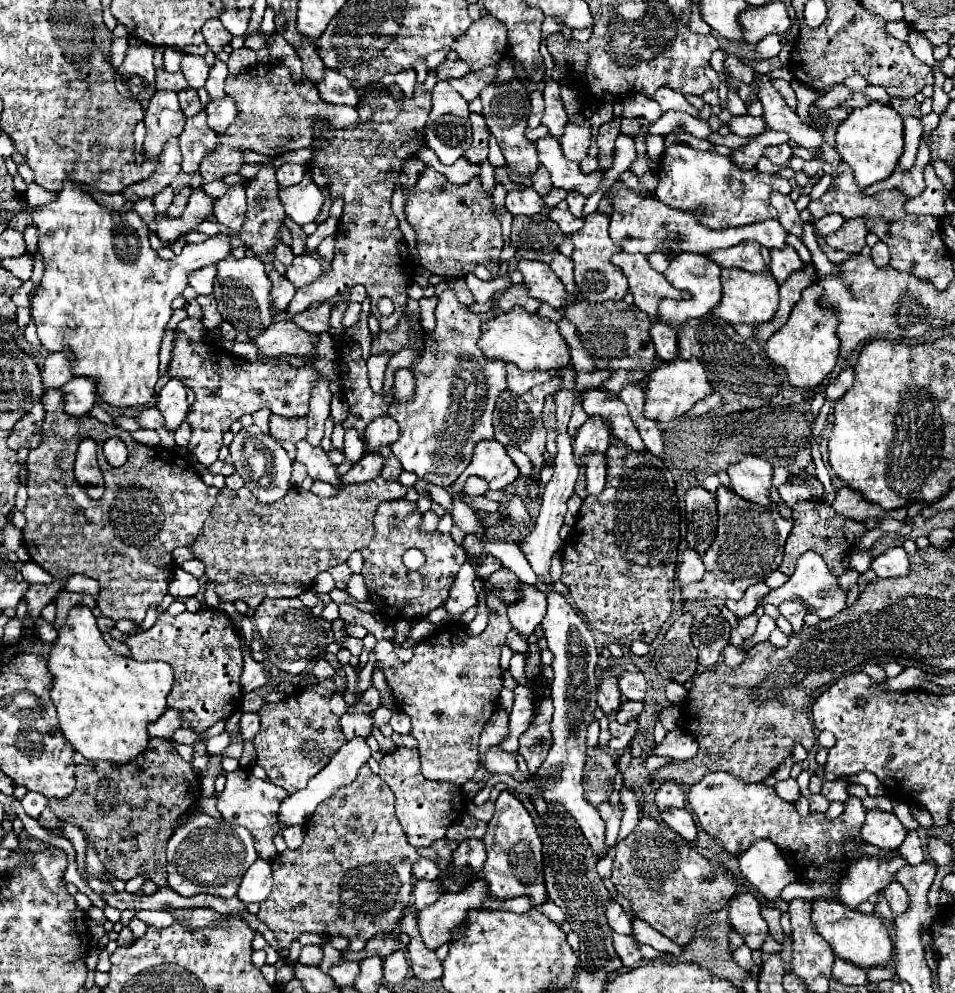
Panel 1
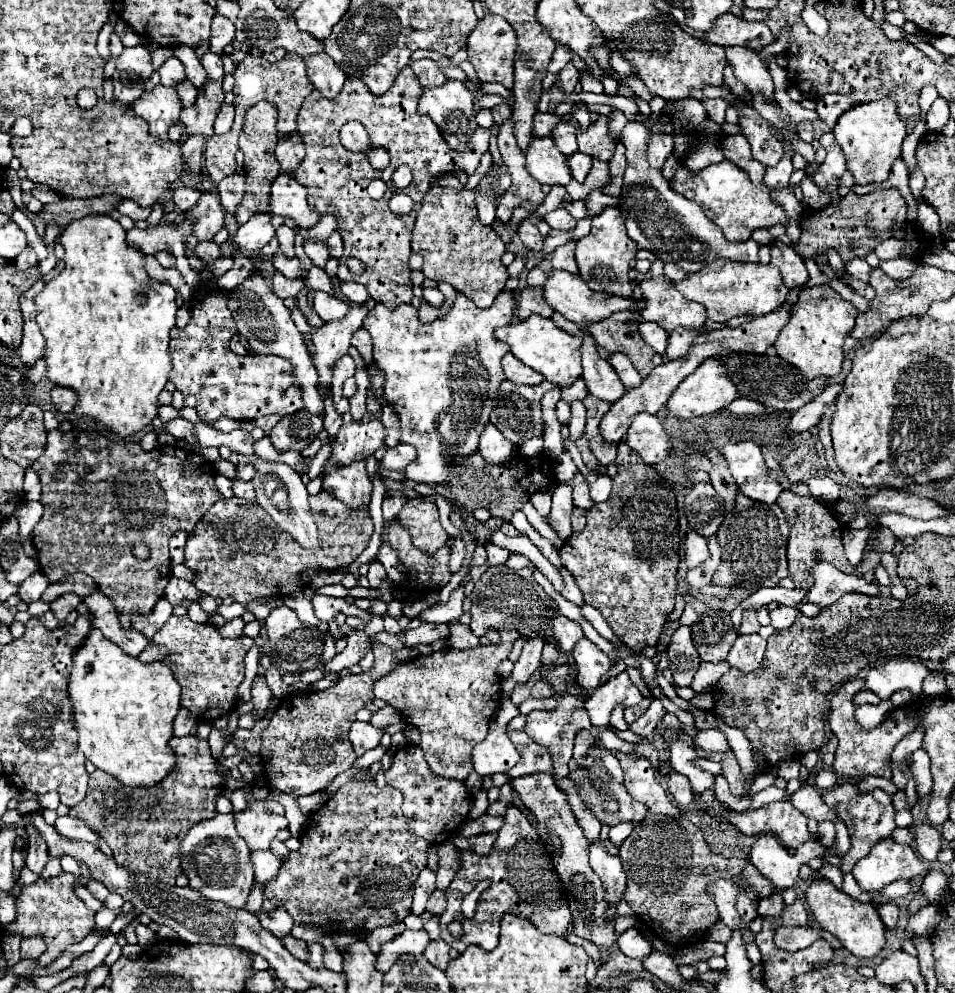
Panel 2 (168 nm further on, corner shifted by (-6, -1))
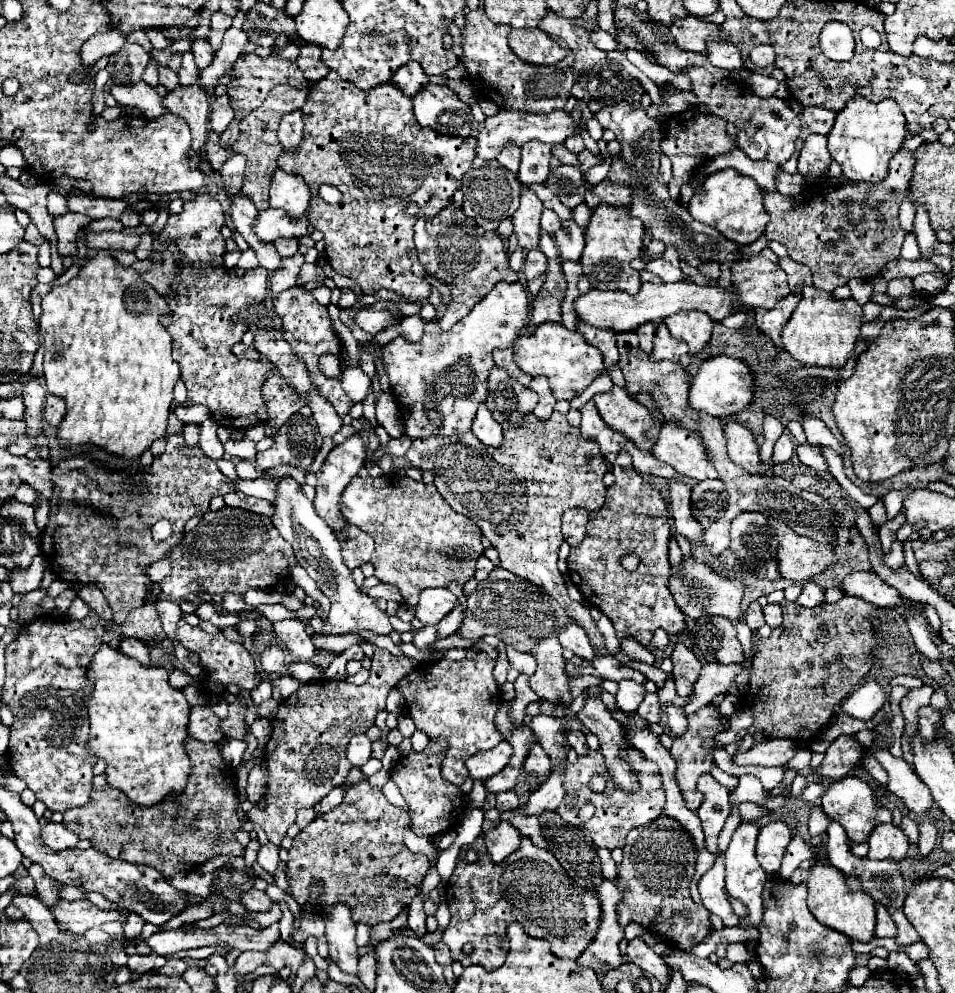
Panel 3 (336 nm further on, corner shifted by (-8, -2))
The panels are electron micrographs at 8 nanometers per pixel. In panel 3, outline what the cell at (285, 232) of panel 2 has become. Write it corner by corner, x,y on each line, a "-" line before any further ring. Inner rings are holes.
277,239
273,245
275,245
275,249
279,251
281,257
291,257
291,255
297,253
299,241
297,239

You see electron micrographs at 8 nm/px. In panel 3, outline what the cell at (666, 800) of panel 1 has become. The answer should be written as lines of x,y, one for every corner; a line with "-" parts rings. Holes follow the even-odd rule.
705,705
701,707
699,711
691,713
689,717
689,725
685,729
683,735
677,735
673,737
673,745
671,745
671,755
673,759
677,761
677,783
679,783
679,789
681,789
681,795
685,799
685,805
691,809
691,811
697,811
699,805
703,803
703,793
697,789
697,779
701,775
711,775
711,767
713,767
713,751
719,749
719,747
725,747
723,743
715,741
715,735
717,733
725,733
729,731
729,723
723,723
723,715
719,713
719,707
717,705

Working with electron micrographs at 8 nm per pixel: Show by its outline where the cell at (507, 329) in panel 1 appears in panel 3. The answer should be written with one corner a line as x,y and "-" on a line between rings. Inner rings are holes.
543,323
529,337
519,337
513,345
515,363
519,369
531,377
547,377
551,393
557,401
571,401
581,395
597,375
605,371
603,357
599,351
585,343
577,331
569,331
561,323

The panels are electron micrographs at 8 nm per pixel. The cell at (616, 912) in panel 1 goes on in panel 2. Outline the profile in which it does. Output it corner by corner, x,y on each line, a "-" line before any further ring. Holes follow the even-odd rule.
627,928
623,934
619,934
617,944
621,952
629,958
645,958
645,954
651,954
649,942
643,938
643,934
637,928

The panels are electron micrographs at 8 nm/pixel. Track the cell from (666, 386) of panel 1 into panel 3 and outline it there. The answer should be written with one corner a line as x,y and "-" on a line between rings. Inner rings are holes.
713,355
703,361
703,367
693,377
689,391
689,405
697,411
705,411
713,417
729,417
747,409
755,395
755,379
751,369
737,357

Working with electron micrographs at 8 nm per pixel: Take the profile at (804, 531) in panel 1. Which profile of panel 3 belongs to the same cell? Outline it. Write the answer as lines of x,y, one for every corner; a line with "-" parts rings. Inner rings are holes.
769,521
773,535
779,539
777,547
777,569
783,579
807,581
809,577
825,571
835,561
835,551
831,543
817,543
809,537
799,537
783,521

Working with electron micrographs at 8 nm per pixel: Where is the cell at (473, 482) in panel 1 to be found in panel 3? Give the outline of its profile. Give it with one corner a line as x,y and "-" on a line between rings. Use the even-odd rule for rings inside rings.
533,413
523,415
523,425
503,423
503,443
499,447
487,447
475,435
469,433
455,433
451,437
431,435
427,439
415,439
411,449
405,455
409,463
417,469
431,471
435,477
437,491
447,499
447,503
461,515
471,517
489,543
497,549
501,567
539,585
547,595
557,599
559,605
565,607
565,613
581,625
589,637
589,643
595,649
605,647
605,639
599,633
591,613
581,603
573,601
567,595
563,575
557,569
557,551
563,543
561,535
561,517
567,509
587,509
599,511
605,503
605,483
603,475
607,473
605,457
599,451
599,445
591,439
583,439
581,431
571,427
561,413
553,413
549,419
541,421

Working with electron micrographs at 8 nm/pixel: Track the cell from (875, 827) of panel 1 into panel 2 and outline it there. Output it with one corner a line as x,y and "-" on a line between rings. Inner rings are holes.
845,782
845,784
837,784
837,786
831,788
831,790
825,790
825,792
821,794
821,798
827,802
827,806
831,806
831,808
837,810
837,814
845,820
847,828
851,830
851,850
843,856
843,866
839,868
841,874
851,872
851,868
853,868
853,864
855,864
857,860
861,860
863,856
867,856
869,850
871,850
877,842
887,840
887,838
893,834
893,830
897,828
897,824
895,824
895,820
893,820
895,808
893,808
893,804
891,804
891,796
889,796
887,792
883,792
883,790
871,790
871,792
867,792
867,794
861,794
855,784

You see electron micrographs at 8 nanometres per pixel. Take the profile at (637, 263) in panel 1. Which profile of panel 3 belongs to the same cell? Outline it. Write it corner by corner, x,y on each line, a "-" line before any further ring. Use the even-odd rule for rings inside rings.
681,311
663,321
673,339
685,341
689,345
689,355
699,355
711,341
713,321
703,311

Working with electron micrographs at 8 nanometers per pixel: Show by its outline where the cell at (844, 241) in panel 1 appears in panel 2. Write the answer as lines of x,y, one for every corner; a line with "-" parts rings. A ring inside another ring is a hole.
879,188
865,196
849,192
845,198
841,198
837,208
828,205
821,210
811,212
806,217
801,226
803,234
795,250
804,260
814,260
814,256
818,254
826,255
829,248
837,250
843,260
851,260
855,256
867,256
871,250
875,250
879,242
891,236
891,226
897,220
907,220
907,202
899,194
899,190

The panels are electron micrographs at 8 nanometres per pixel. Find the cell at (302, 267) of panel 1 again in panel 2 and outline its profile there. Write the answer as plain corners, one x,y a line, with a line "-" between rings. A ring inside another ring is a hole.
277,254
273,256
273,266
275,270
279,270
281,274
285,274
287,278
303,278
303,266
301,266
301,260
299,258
285,258
283,254

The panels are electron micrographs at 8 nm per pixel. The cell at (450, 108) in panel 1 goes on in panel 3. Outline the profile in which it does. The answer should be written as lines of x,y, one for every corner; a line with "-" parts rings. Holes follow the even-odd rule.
425,85
413,97
413,115
421,127
431,127
441,135
471,135
473,113
447,85

